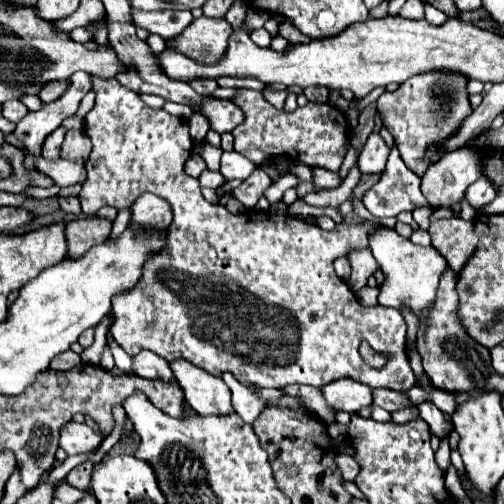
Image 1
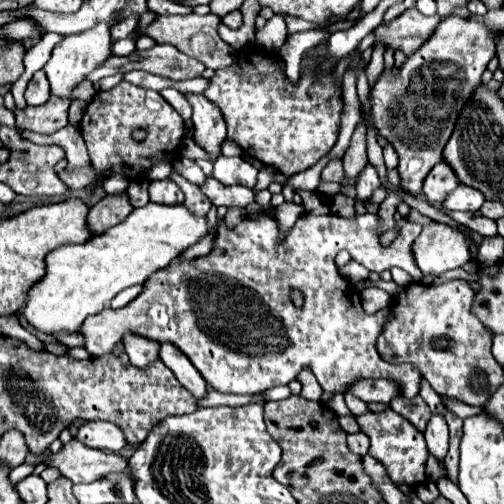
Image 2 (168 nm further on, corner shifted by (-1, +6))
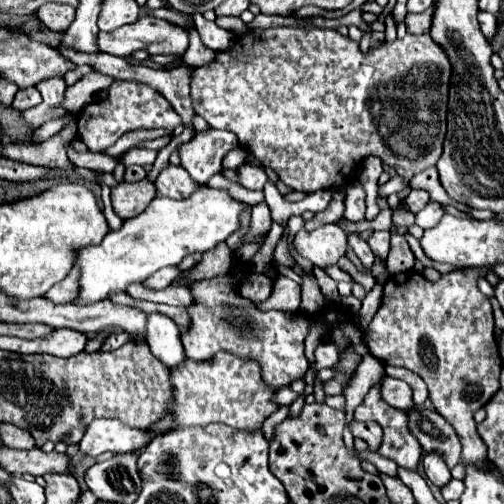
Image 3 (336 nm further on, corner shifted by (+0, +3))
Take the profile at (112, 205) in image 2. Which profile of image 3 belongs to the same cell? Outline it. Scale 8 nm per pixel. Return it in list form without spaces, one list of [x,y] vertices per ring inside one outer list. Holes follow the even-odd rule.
[[[147,179],[137,183],[119,183],[111,187],[111,203],[115,213],[125,221],[139,215],[155,197],[155,187]]]

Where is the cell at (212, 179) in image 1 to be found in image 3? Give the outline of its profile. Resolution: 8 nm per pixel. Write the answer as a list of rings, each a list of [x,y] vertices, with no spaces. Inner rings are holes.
[[[243,163],[235,169],[235,173],[237,173],[239,185],[243,185],[245,189],[263,189],[263,185],[267,183],[267,173],[263,167]]]

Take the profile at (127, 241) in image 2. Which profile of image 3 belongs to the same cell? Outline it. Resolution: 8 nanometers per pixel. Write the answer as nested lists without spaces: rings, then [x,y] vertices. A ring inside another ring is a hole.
[[[201,187],[199,191],[195,191],[195,195],[177,201],[177,199],[159,199],[155,197],[147,209],[143,213],[139,213],[133,219],[127,219],[121,229],[117,231],[109,231],[105,235],[105,239],[99,245],[89,245],[83,249],[75,251],[75,259],[73,259],[73,267],[79,269],[79,293],[75,297],[75,305],[91,305],[97,301],[103,301],[115,293],[127,291],[127,287],[131,283],[143,283],[145,279],[149,279],[155,271],[167,267],[167,265],[177,265],[183,261],[183,257],[191,255],[191,253],[205,253],[209,249],[213,249],[219,241],[225,241],[233,231],[239,229],[239,213],[241,213],[241,203],[235,201],[231,195],[227,195],[225,191],[219,189],[211,189],[211,187]]]

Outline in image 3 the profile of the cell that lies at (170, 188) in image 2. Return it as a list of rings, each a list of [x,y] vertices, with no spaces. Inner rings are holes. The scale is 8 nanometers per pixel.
[[[169,165],[159,173],[155,179],[157,197],[171,197],[171,199],[187,199],[191,193],[195,193],[201,185],[195,183],[183,167]]]

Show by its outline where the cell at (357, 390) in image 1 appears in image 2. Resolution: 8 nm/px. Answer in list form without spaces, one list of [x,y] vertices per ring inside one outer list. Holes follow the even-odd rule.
[[[360,380],[348,392],[364,402],[390,404],[392,398],[400,394],[400,384],[394,380]]]

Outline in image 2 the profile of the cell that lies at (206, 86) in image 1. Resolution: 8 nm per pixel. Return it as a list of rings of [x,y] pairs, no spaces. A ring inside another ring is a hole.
[[[156,44],[150,50],[134,50],[130,56],[110,56],[92,76],[88,76],[90,82],[98,82],[104,76],[112,74],[124,74],[130,70],[146,70],[150,74],[170,78],[170,80],[190,80],[202,74],[204,64],[200,64],[196,58],[184,56],[180,50],[176,50],[170,44]]]

